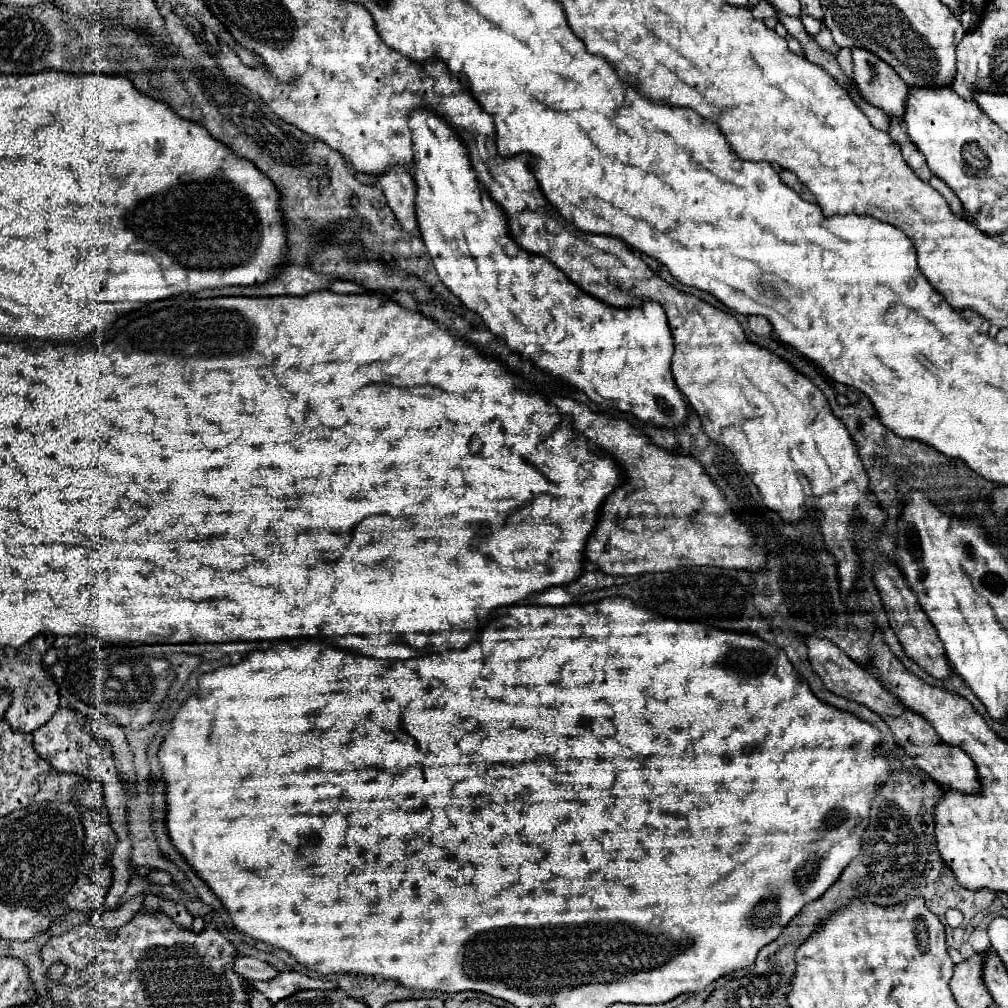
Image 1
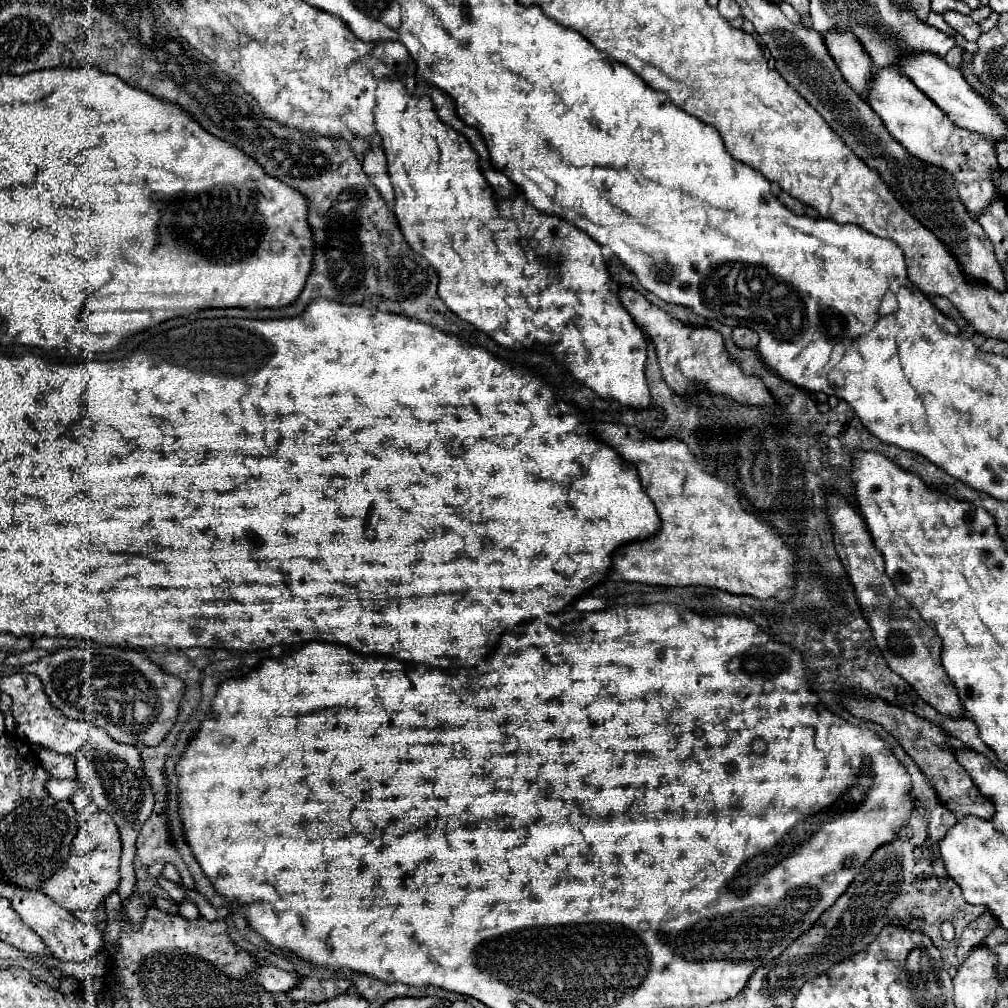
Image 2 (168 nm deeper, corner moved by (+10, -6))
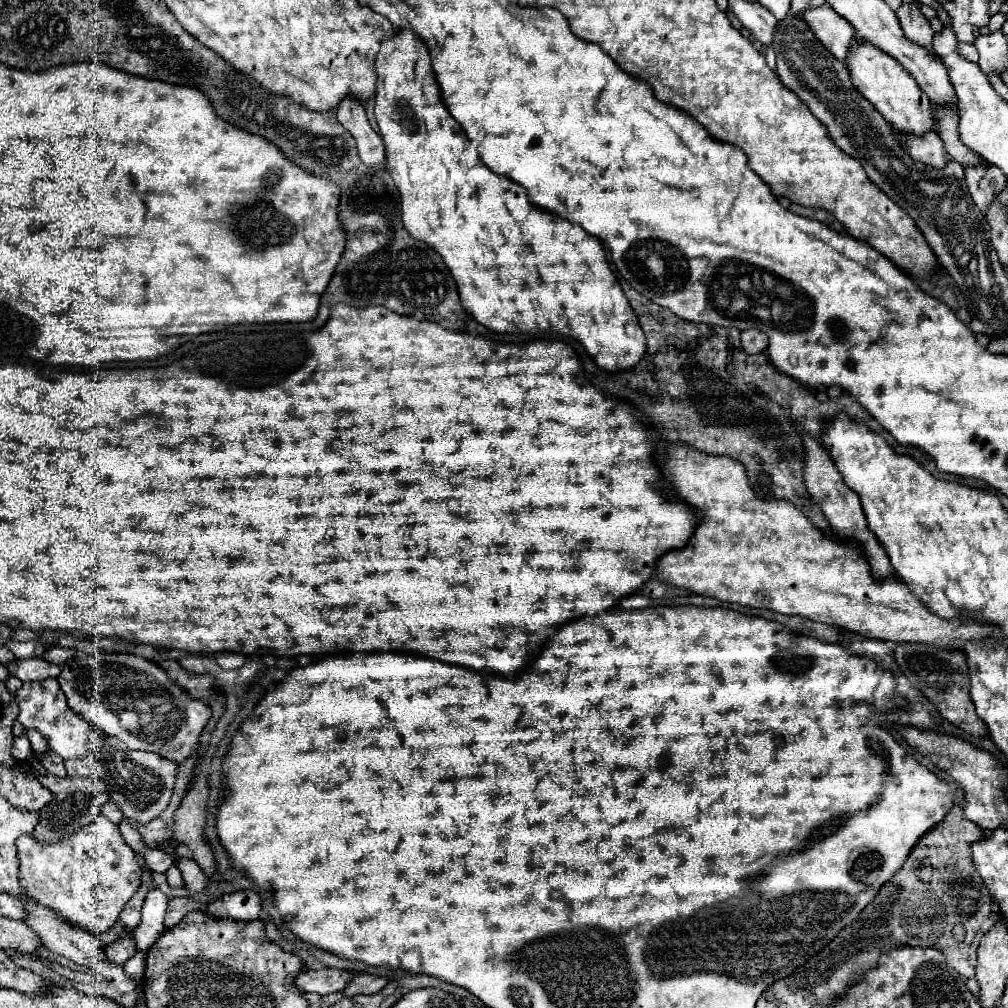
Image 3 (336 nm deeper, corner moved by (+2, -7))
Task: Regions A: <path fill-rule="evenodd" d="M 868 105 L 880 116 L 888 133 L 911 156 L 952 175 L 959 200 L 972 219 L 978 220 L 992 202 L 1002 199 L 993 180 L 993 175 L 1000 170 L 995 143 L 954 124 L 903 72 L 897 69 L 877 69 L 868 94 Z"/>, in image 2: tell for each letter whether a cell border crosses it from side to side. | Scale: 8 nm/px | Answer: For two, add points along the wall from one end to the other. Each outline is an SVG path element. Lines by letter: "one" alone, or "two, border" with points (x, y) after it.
A: one

